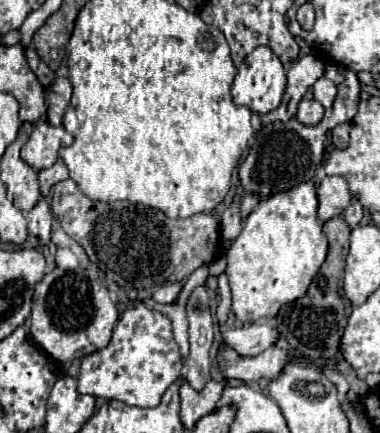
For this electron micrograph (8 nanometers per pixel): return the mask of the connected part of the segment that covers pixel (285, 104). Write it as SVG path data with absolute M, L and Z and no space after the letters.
M312 54L300 56L288 70L288 84L286 84L286 92L284 98L280 102L280 106L268 114L262 114L262 126L274 124L274 122L288 122L296 110L298 110L298 102L302 100L302 96L306 94L306 90L324 74L324 62Z

